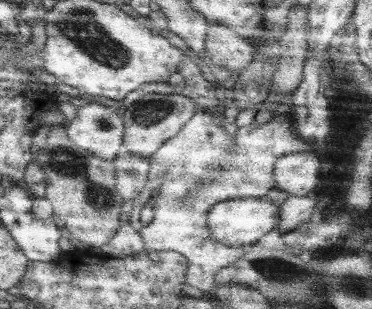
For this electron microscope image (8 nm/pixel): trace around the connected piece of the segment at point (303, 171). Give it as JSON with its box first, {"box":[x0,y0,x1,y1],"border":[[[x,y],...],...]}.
{"box":[273,150,321,197],"border":[[[314,150],[276,159],[273,168],[275,187],[290,197],[312,194],[319,182],[320,160],[321,152]]]}

